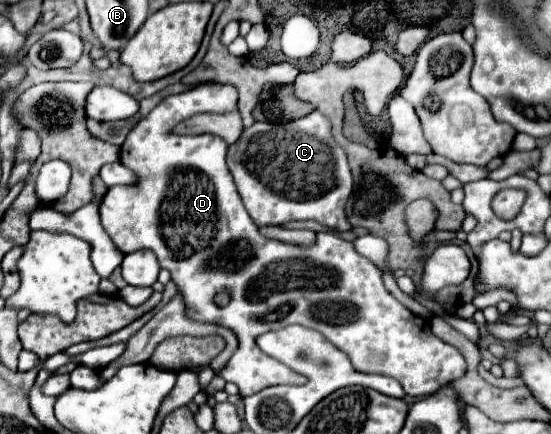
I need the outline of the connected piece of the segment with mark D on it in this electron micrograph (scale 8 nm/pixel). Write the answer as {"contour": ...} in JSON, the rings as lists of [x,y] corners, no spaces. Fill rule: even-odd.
{"contour":[[[202,84],[194,90],[188,90],[188,92],[182,92],[182,94],[174,94],[174,96],[168,96],[164,98],[146,118],[142,118],[128,134],[126,142],[120,146],[120,162],[124,166],[128,166],[130,170],[134,170],[138,174],[138,184],[134,184],[132,188],[124,188],[124,186],[112,186],[108,188],[102,202],[100,202],[100,218],[102,218],[102,226],[104,230],[108,232],[108,236],[112,238],[114,246],[122,250],[122,254],[130,254],[130,252],[136,252],[136,250],[142,250],[142,248],[148,248],[152,250],[156,256],[158,256],[158,264],[162,268],[166,268],[172,276],[172,282],[176,284],[178,288],[178,294],[182,296],[184,300],[184,308],[186,308],[186,314],[188,318],[196,320],[196,322],[210,322],[210,324],[218,324],[218,326],[224,326],[228,330],[232,330],[238,338],[238,348],[236,352],[232,354],[232,358],[228,360],[226,368],[222,368],[220,376],[226,380],[226,382],[234,382],[238,388],[240,388],[240,396],[252,396],[268,386],[276,386],[276,384],[301,384],[305,383],[305,378],[290,370],[283,364],[278,365],[278,360],[264,354],[258,344],[256,344],[256,338],[264,332],[270,332],[270,330],[280,330],[284,326],[290,326],[290,324],[300,324],[300,326],[308,326],[312,330],[318,330],[328,342],[332,342],[334,346],[338,346],[342,352],[348,354],[352,366],[358,370],[358,372],[368,372],[368,374],[384,374],[384,376],[392,376],[396,378],[404,390],[408,392],[408,396],[428,396],[428,394],[434,394],[434,390],[438,390],[444,382],[448,380],[456,380],[460,376],[466,374],[466,362],[464,362],[464,356],[460,354],[458,348],[442,342],[438,336],[432,334],[430,330],[430,322],[426,318],[420,318],[416,314],[412,314],[408,308],[404,308],[386,288],[384,288],[384,282],[382,282],[382,272],[372,264],[368,262],[364,256],[360,256],[354,248],[352,242],[348,240],[342,240],[340,236],[336,236],[336,232],[320,232],[318,238],[316,238],[316,244],[314,246],[308,246],[308,248],[300,248],[300,246],[292,246],[292,244],[284,244],[284,242],[278,242],[278,240],[268,240],[264,238],[260,232],[258,232],[258,226],[252,222],[252,218],[248,216],[244,204],[242,204],[242,198],[234,186],[234,180],[232,180],[232,174],[226,166],[226,152],[228,152],[228,144],[220,138],[220,136],[214,136],[214,134],[200,134],[200,136],[176,136],[172,134],[170,130],[180,122],[180,120],[186,120],[194,114],[202,114],[202,112],[212,112],[212,110],[220,110],[220,112],[230,112],[238,106],[238,92],[228,86],[228,84]],[[222,290],[228,290],[230,292],[230,302],[226,306],[216,306],[214,304],[214,296]]]}

